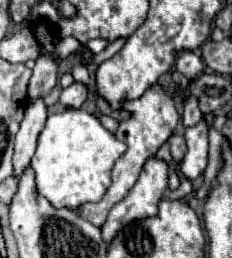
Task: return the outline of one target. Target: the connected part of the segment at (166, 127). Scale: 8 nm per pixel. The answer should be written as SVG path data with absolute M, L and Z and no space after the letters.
M153 86L149 88L141 98L133 100L133 102L123 102L123 108L127 108L131 112L131 118L129 120L123 120L119 122L119 130L117 130L117 138L121 142L127 144L127 152L115 162L113 166L113 182L109 186L109 190L105 192L103 200L101 202L95 202L95 204L81 204L79 212L85 220L97 224L99 228L105 224L107 216L109 216L109 210L121 200L127 196L127 192L133 188L133 184L137 182L145 162L149 158L153 158L157 154L157 150L167 142L167 138L173 134L175 126L177 126L177 120L179 120L179 114L175 110L175 102L173 98L161 88L161 86Z

